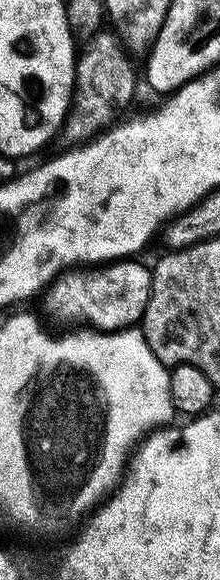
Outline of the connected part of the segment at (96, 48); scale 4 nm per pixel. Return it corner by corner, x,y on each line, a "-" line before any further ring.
99,32
95,35
94,38
88,39
88,41
84,43
85,51
82,49
77,59
77,75
75,76
75,80
73,81
73,100
69,104
69,111
67,112
67,116
65,117
65,123
61,125
59,131
60,141
63,140
65,142
69,142
65,144
68,144
70,147
73,148
76,148
87,142
92,142
93,139
96,138
98,134
110,129
110,127
112,127
115,122
115,119
113,119
113,117
115,117
116,114
120,112
120,110
125,110
128,108
129,101
132,100
133,93
135,93
137,90
137,78
139,82
139,74
138,71
137,74
135,71
133,71
133,64
131,62
133,60
130,58
130,55
126,52
125,48
123,47
116,33
113,32
110,32
110,34
105,34
105,33
106,32

